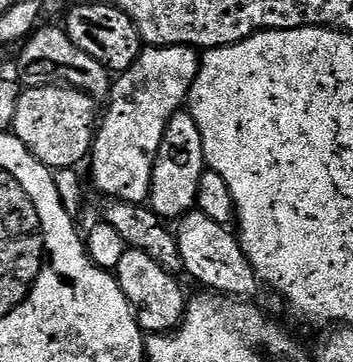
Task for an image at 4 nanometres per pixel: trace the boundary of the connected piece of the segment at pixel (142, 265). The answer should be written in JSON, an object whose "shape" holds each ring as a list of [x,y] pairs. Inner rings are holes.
{"shape":[[[126,248],[115,276],[127,303],[137,317],[137,326],[146,335],[165,335],[176,330],[185,314],[187,293],[177,286],[178,278],[141,250]]]}

